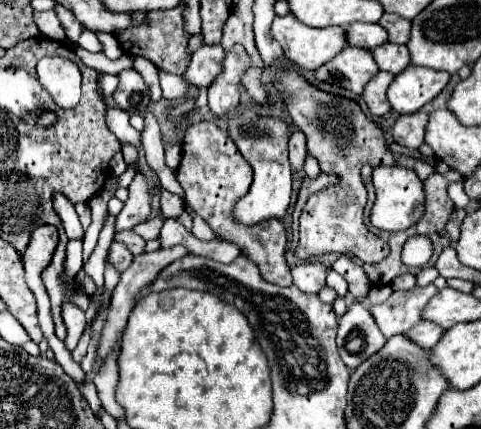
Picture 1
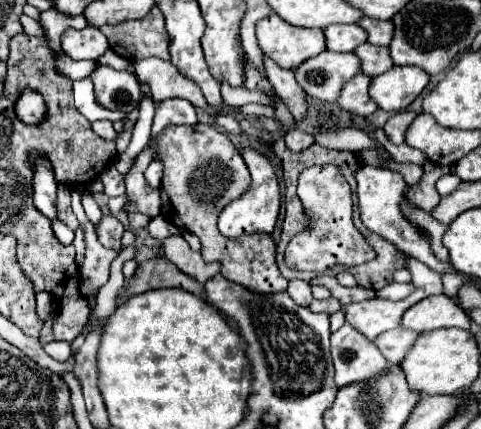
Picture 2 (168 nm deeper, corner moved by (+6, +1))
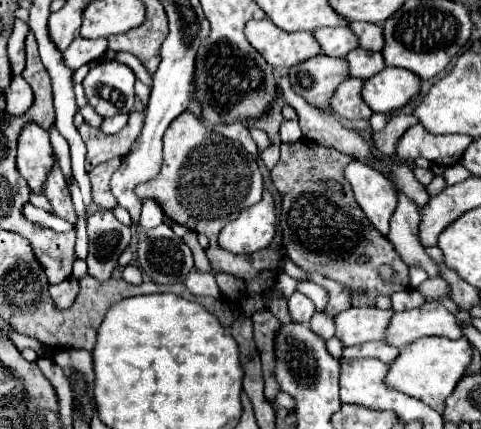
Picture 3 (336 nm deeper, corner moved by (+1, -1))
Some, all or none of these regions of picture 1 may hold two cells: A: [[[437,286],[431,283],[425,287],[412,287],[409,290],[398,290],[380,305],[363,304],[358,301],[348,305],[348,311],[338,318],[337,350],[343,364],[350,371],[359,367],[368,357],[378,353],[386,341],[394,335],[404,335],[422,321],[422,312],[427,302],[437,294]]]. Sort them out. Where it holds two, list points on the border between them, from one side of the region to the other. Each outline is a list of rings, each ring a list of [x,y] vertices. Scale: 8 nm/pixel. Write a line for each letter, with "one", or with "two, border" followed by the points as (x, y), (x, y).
A: two, border (367, 304), (368, 312), (374, 318), (379, 331), (387, 339)

